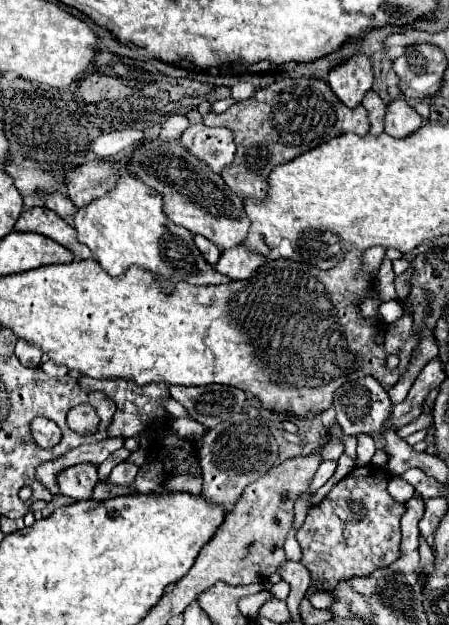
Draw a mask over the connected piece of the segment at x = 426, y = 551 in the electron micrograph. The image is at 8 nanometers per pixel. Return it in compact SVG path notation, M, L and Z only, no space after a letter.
M419 539L419 555L421 555L421 571L423 573L431 573L431 563L433 563L433 549L423 541Z

